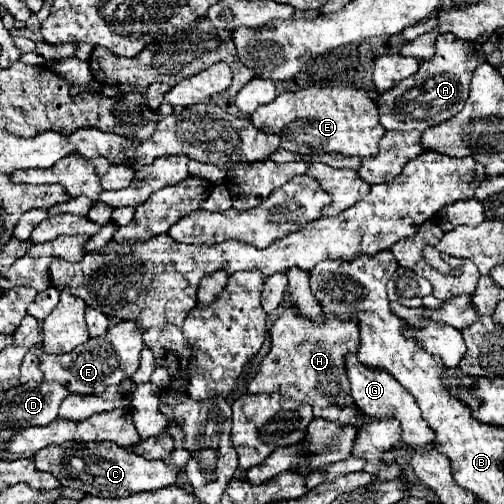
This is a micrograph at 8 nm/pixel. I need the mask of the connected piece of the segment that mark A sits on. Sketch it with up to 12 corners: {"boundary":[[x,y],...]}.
{"boundary":[[444,34],[416,76],[378,96],[380,124],[424,132],[468,98],[480,46]]}

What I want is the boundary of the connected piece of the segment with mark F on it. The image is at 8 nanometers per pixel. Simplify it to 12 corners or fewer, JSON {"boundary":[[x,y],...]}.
{"boundary":[[122,320],[68,354],[42,354],[44,380],[102,394],[138,370],[142,334]]}

